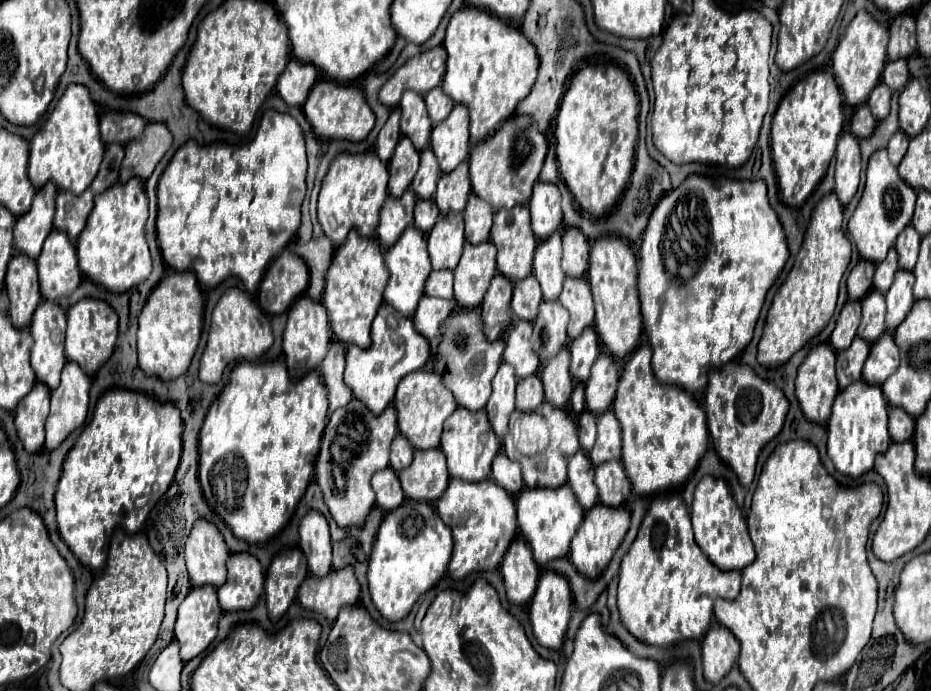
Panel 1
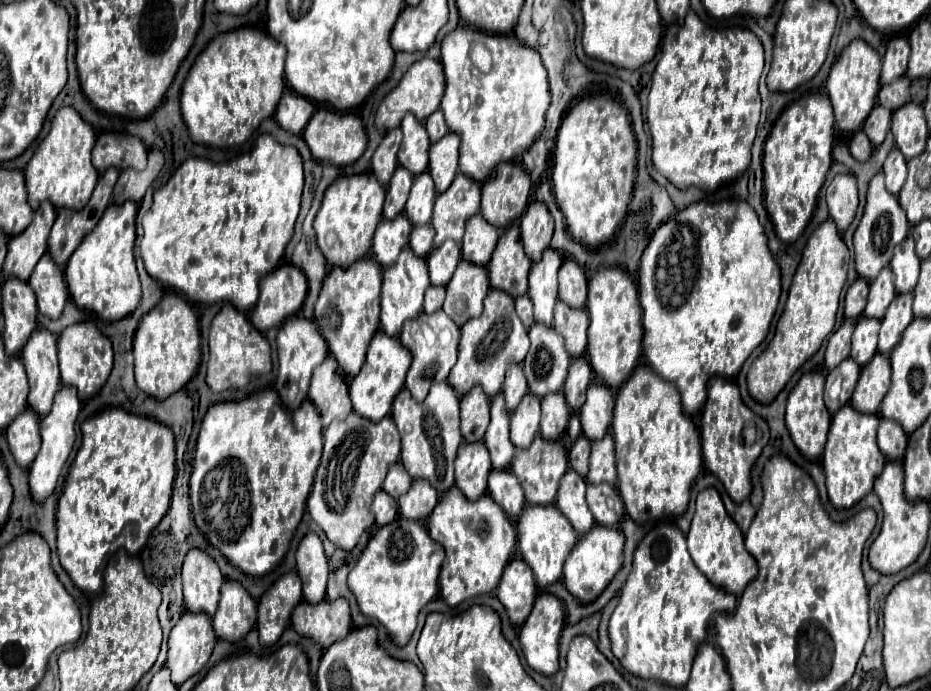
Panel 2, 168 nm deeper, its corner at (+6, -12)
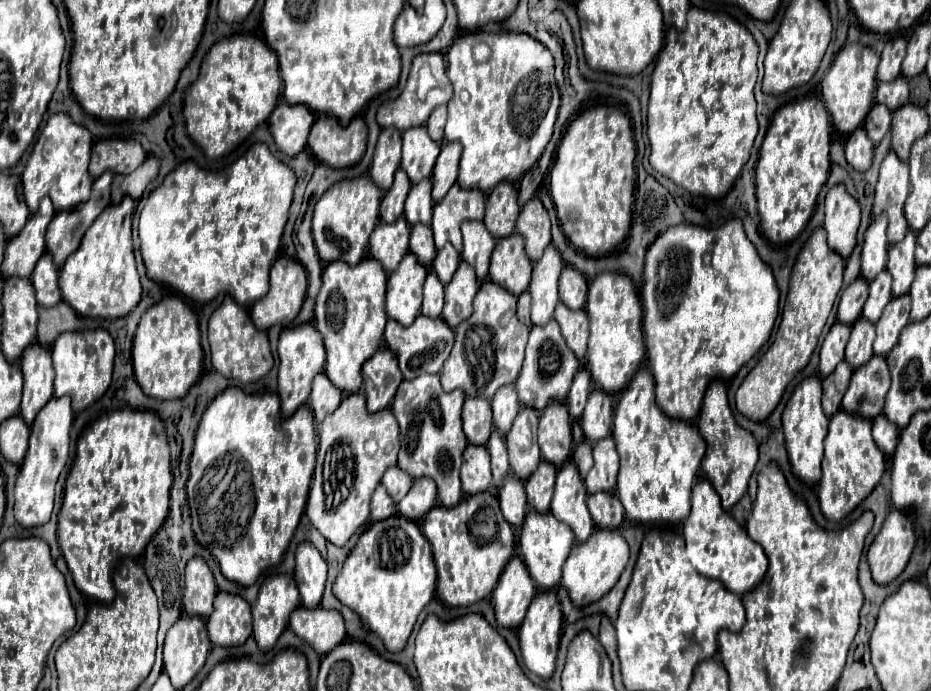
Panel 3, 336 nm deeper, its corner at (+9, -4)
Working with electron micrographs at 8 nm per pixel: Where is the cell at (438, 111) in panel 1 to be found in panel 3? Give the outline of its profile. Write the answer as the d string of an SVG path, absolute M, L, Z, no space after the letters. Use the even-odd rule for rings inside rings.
M439 106L431 112L429 120L427 120L427 130L429 130L429 136L435 140L435 142L441 142L443 140L443 128L445 128L445 122L447 122L447 106Z

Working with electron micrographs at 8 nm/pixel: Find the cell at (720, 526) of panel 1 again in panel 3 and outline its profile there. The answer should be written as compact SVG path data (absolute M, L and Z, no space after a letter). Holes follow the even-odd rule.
M699 480L693 486L691 512L683 522L683 538L687 544L687 558L699 570L699 574L723 582L725 588L743 596L753 592L769 568L769 560L757 542L751 542L745 528L721 508L719 494L709 480Z

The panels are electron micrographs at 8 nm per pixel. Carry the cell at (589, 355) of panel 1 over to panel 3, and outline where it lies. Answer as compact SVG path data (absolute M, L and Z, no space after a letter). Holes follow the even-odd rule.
M579 370L575 374L573 386L571 386L569 396L567 396L567 408L569 408L569 414L573 420L581 418L589 392L591 392L591 376L587 370Z

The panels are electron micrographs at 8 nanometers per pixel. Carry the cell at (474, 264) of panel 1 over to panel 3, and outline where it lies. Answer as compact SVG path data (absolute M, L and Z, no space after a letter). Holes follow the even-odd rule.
M461 262L453 280L445 286L445 306L441 318L449 324L451 330L459 326L459 322L467 320L473 312L473 298L479 290L479 282L471 264Z

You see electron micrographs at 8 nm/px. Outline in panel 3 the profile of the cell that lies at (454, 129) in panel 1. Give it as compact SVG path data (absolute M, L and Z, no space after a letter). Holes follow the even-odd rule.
M445 142L441 148L441 154L437 158L435 170L433 170L433 200L439 202L449 192L449 188L457 182L457 168L459 168L459 156L461 148L459 144Z

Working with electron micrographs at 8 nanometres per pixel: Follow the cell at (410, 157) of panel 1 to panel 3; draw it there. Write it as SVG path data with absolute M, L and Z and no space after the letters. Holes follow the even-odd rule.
M399 170L395 174L395 182L391 186L391 190L387 190L387 194L381 200L381 220L391 224L391 220L397 220L403 214L403 206L405 206L405 198L411 190L411 182L407 178L407 174L403 170Z

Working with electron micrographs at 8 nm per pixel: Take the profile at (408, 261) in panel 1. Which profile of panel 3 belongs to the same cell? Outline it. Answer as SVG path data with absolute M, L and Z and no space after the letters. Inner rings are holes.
M409 252L403 256L399 268L389 274L387 282L387 316L401 322L403 326L411 324L421 310L421 292L427 276L427 268L417 262Z

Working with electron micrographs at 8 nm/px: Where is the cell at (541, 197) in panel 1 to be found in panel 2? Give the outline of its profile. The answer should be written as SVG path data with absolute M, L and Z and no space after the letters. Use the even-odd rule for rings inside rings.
M530 202L526 212L520 220L522 228L522 242L526 254L538 262L542 258L542 252L550 246L552 232L554 232L554 218L550 216L546 204L542 202Z

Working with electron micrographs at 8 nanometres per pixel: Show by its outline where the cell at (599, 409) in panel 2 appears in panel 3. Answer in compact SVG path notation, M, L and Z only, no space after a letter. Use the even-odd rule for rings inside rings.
M593 390L587 408L581 418L581 428L585 432L585 438L595 442L603 440L603 436L611 436L611 424L613 424L613 400L603 390Z

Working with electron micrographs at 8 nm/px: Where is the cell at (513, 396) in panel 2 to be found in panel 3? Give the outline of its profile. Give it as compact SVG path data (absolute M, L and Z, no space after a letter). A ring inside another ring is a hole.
M513 384L503 386L491 400L493 404L493 424L497 428L497 432L501 432L503 436L511 430L511 424L515 420L515 416L521 410L521 404L515 396L515 388Z

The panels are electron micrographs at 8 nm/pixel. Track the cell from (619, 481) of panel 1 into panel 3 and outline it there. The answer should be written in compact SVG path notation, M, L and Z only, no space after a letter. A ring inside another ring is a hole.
M597 492L587 498L587 506L591 512L591 518L597 528L617 530L625 518L623 506L615 494L609 492Z

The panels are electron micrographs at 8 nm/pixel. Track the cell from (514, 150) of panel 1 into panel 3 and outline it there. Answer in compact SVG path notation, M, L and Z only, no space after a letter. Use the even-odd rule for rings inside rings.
M499 184L487 196L487 210L485 210L485 226L495 238L511 236L515 230L515 220L519 216L517 204L517 190L513 184Z

